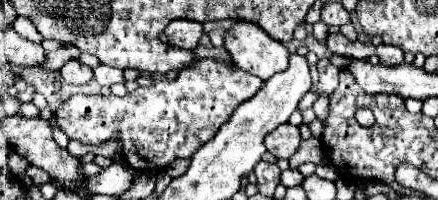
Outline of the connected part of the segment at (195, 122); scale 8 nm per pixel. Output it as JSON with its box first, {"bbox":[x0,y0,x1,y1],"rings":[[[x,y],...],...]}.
{"bbox":[54,58,262,174],"rings":[[[202,58],[182,68],[176,80],[152,82],[152,86],[128,92],[124,98],[74,94],[56,108],[54,118],[68,138],[82,144],[118,140],[124,160],[134,170],[158,174],[178,158],[192,158],[202,144],[212,140],[214,132],[226,122],[226,116],[262,86],[260,78],[240,70],[234,62],[226,64],[216,58]]]}

